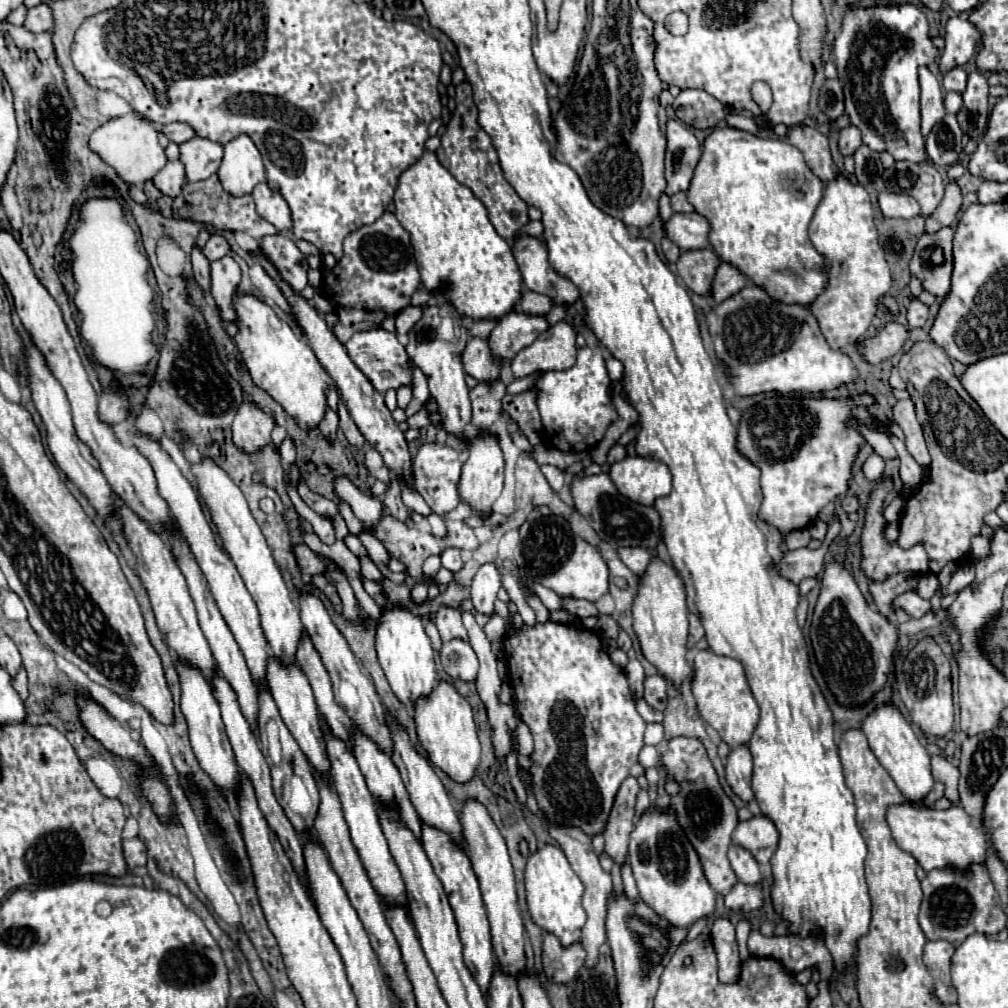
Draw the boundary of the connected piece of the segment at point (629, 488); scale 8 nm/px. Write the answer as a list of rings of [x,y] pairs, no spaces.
[[[626,456],[624,460],[608,468],[614,486],[624,496],[638,504],[652,506],[656,498],[668,496],[672,488],[672,476],[666,464],[654,458]]]

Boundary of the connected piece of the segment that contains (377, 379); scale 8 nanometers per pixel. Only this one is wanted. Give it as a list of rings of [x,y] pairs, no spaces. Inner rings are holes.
[[[382,328],[362,330],[362,332],[356,332],[344,346],[346,346],[352,362],[368,376],[368,380],[372,382],[372,386],[378,392],[386,392],[390,388],[398,388],[402,384],[410,384],[412,382],[410,356],[406,354],[404,346],[398,342],[396,334],[386,332]]]

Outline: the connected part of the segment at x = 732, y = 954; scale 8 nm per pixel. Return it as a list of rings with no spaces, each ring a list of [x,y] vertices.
[[[716,918],[710,928],[712,944],[718,954],[718,978],[722,982],[734,982],[738,978],[740,956],[734,936],[734,924],[728,918]]]

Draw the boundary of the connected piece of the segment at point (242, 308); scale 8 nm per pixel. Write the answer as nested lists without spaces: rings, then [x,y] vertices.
[[[234,294],[232,298],[232,306],[236,310],[236,328],[238,332],[234,334],[234,342],[242,354],[242,360],[254,380],[254,384],[258,384],[260,388],[264,388],[278,404],[284,406],[284,410],[306,430],[318,426],[318,422],[324,416],[324,410],[328,406],[326,402],[326,380],[320,374],[320,362],[316,360],[316,354],[312,352],[312,348],[298,340],[292,332],[292,328],[280,320],[276,316],[276,312],[264,304],[260,298],[256,298],[254,294]]]

